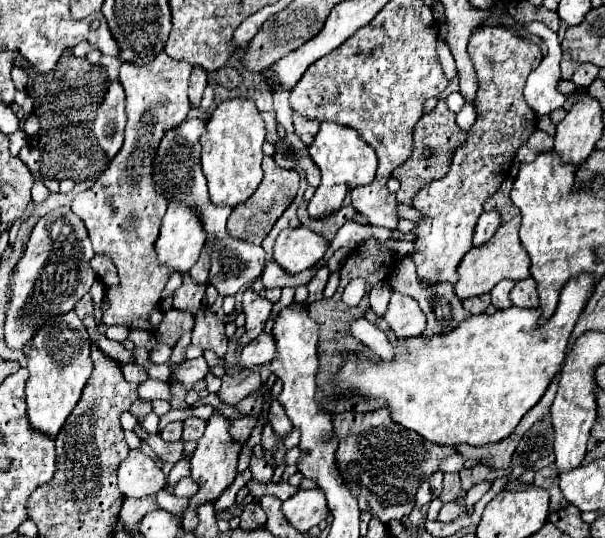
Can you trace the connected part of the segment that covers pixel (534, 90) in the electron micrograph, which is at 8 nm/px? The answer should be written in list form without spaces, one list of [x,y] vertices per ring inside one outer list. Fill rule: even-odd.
[[[529,22],[529,24],[525,24],[525,30],[529,34],[539,36],[549,48],[549,54],[543,58],[539,70],[533,70],[525,84],[527,104],[535,110],[535,114],[547,116],[565,104],[565,96],[559,94],[555,88],[557,82],[561,80],[559,40],[557,40],[557,34],[553,30],[549,30],[547,26],[543,26],[541,22]]]

